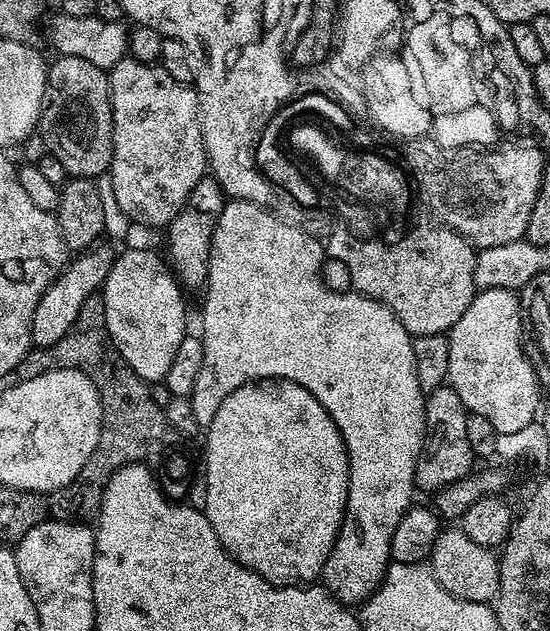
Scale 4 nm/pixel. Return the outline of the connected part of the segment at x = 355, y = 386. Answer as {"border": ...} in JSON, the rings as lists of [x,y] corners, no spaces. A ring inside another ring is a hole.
{"border":[[[226,200],[223,211],[217,217],[217,226],[211,239],[211,255],[209,256],[209,279],[203,286],[205,292],[205,310],[201,313],[201,330],[199,336],[203,343],[203,371],[199,371],[199,379],[195,382],[193,406],[198,426],[208,427],[213,421],[215,411],[219,411],[219,403],[231,395],[239,386],[247,381],[256,381],[263,377],[282,377],[288,381],[299,383],[323,403],[323,407],[335,419],[339,431],[345,440],[349,452],[349,494],[345,504],[345,517],[341,521],[341,530],[335,539],[335,547],[331,547],[331,555],[327,555],[327,563],[323,574],[323,585],[342,605],[357,607],[369,600],[385,578],[391,564],[391,539],[395,535],[395,527],[403,519],[403,515],[411,507],[414,500],[415,467],[421,454],[421,445],[425,442],[425,398],[427,394],[419,387],[419,379],[415,375],[415,355],[413,354],[413,337],[399,323],[386,305],[380,305],[369,297],[362,297],[356,291],[336,293],[324,284],[321,277],[322,262],[327,257],[327,249],[318,238],[299,231],[295,226],[288,225],[275,213],[268,209],[260,209],[250,201]]]}

